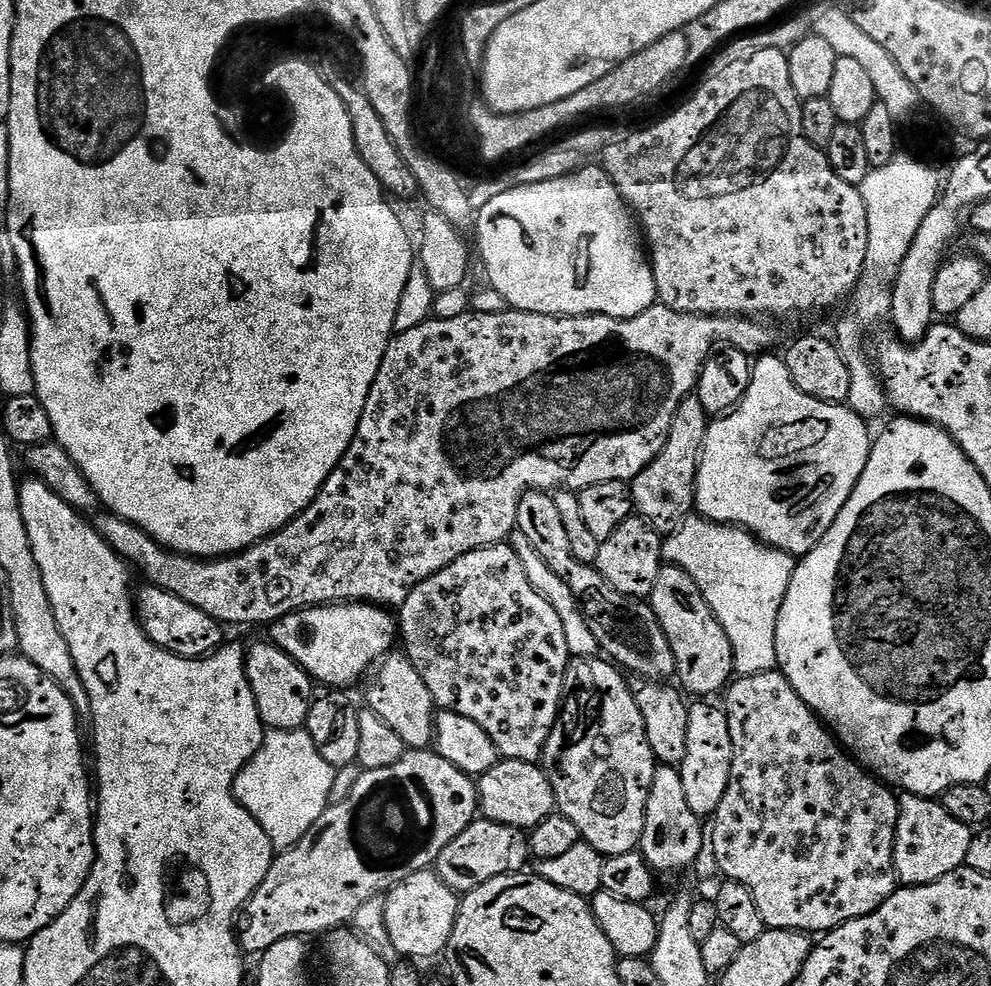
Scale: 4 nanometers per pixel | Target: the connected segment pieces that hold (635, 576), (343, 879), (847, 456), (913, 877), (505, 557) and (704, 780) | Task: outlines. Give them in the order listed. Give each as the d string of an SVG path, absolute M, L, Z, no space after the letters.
M632 515L629 520L622 522L610 538L600 541L596 569L614 586L616 592L633 598L651 597L654 582L658 582L658 574L662 567L664 549L661 533L655 532L639 515Z
M435 750L405 751L394 766L361 771L358 782L342 802L333 804L292 848L273 859L266 878L242 909L238 939L245 953L262 954L286 938L309 938L343 928L375 896L383 897L410 874L431 869L438 854L472 825L478 816L478 784L458 766L446 762Z
M772 354L761 355L764 357L753 363L752 381L739 406L729 416L709 423L696 475L695 511L705 520L742 528L772 548L803 558L834 526L834 518L838 518L862 470L866 470L874 440L868 437L869 425L864 417L844 404L827 404L802 394L783 359L768 355Z
M927 796L899 797L900 817L894 842L894 866L896 879L901 885L929 884L946 878L954 870L966 865L966 854L970 854L970 842L974 835L969 825L958 822L944 809L943 803Z
M511 543L470 550L470 554L462 554L462 558L450 562L450 566L412 589L406 602L398 608L398 636L402 644L404 640L404 655L414 670L422 674L426 690L430 690L433 701L441 709L478 722L503 759L534 764L543 757L544 743L562 712L570 653L562 618L558 618L554 606L534 590L530 578L526 578L522 558L514 554Z
M696 702L696 705L693 703L689 707L686 726L686 758L678 767L690 810L694 810L694 814L701 818L715 817L718 806L726 794L732 769L730 722L728 713L723 707L715 708L712 702Z

